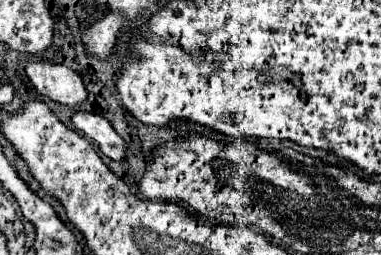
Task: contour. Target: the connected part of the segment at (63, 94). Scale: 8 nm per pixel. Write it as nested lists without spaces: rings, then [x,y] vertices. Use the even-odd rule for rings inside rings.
[[[34,62],[32,66],[26,66],[26,74],[42,96],[48,96],[58,104],[74,108],[88,100],[82,78],[62,64]]]

